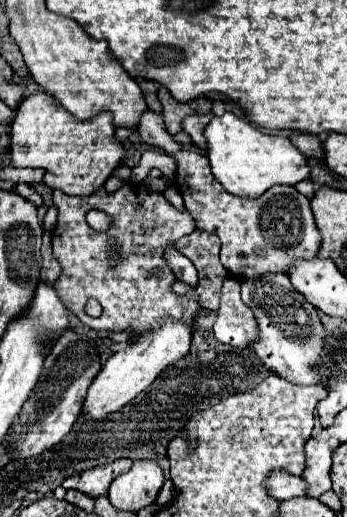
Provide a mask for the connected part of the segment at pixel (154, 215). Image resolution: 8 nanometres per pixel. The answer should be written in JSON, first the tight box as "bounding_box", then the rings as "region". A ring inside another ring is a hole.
{"bounding_box":[53,182,201,338],"region":[[[133,182],[123,184],[115,194],[107,193],[104,187],[91,196],[67,196],[55,190],[53,204],[59,210],[53,232],[53,254],[61,264],[61,276],[55,280],[55,290],[59,290],[59,298],[67,302],[71,314],[93,330],[127,330],[133,338],[145,334],[163,318],[183,320],[191,326],[191,332],[195,332],[201,304],[189,294],[175,294],[171,290],[177,278],[163,258],[163,246],[175,246],[181,236],[187,236],[197,228],[185,208],[177,210],[161,192]],[[89,210],[101,210],[113,218],[107,232],[95,232],[87,226],[85,214]],[[109,238],[115,238],[123,246],[123,258],[117,266],[111,264],[107,250]],[[89,298],[95,298],[101,304],[103,314],[99,318],[85,314],[83,308]]]}

